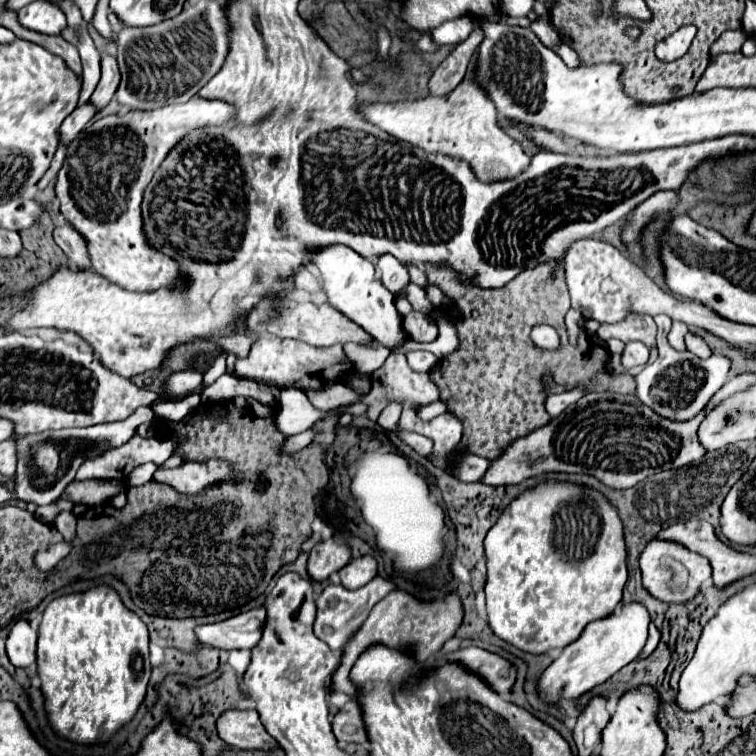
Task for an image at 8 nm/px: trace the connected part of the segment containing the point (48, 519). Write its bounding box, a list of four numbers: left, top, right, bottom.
[35,500,73,524]

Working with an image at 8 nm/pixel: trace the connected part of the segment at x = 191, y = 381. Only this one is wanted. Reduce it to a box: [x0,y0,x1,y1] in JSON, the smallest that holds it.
[165,372,203,396]

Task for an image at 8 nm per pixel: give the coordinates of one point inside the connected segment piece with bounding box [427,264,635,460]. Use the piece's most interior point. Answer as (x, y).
(494, 383)

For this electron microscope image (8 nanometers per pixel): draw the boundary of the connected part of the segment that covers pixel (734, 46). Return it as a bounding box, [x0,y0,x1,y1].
[711,30,745,54]

